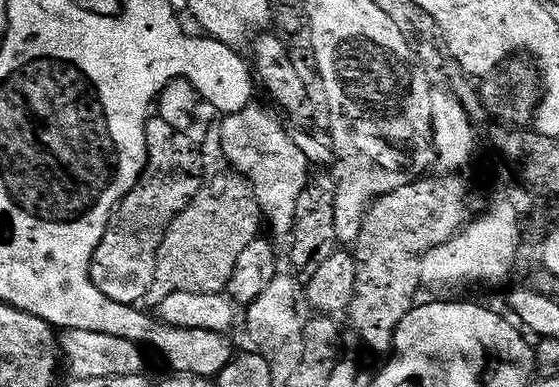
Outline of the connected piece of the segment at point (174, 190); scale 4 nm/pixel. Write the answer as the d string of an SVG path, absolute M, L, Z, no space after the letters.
M155 115L146 122L146 165L130 193L118 203L111 216L104 238L100 238L100 246L92 254L90 263L90 277L92 282L112 302L120 302L131 306L138 306L145 301L148 290L156 274L156 258L160 246L164 242L164 234L168 226L190 204L190 200L202 189L204 179L204 160L194 145L193 135L176 130L176 126L168 126L164 118Z

